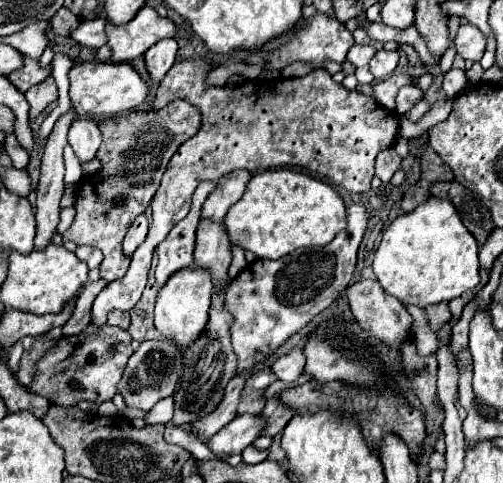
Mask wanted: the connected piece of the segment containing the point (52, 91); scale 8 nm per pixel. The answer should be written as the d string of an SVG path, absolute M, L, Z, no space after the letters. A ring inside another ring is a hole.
M53 77L45 79L43 83L31 87L31 91L25 93L31 109L29 109L29 117L37 117L49 103L53 103L57 99L57 85L53 81Z

